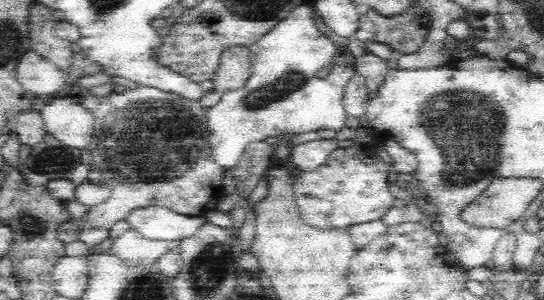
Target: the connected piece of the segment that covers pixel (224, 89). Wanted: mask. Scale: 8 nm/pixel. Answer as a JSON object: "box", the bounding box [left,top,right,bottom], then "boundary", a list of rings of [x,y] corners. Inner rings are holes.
{"box":[199,46,251,109],"boundary":[[[243,46],[230,47],[223,52],[223,60],[216,76],[213,91],[204,93],[199,103],[205,109],[212,108],[230,91],[242,88],[251,76],[249,48]]]}

